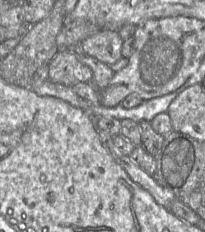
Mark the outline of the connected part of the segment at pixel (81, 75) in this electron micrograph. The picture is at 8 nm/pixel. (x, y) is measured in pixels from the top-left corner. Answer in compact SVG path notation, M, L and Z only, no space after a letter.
M60 50L48 63L49 80L66 86L91 82L92 70L78 58L75 50Z

